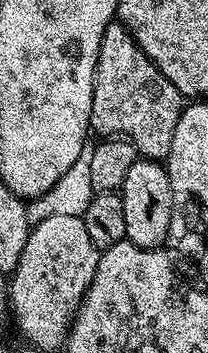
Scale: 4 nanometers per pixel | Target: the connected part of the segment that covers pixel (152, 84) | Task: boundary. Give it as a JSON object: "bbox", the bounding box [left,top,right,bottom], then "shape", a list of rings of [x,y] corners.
{"bbox":[89,21,183,161],"shape":[[[120,21],[107,25],[103,33],[103,41],[99,45],[97,68],[93,78],[93,96],[91,97],[91,117],[89,126],[101,137],[124,137],[135,145],[138,156],[146,159],[164,161],[171,149],[171,137],[175,133],[175,125],[181,116],[183,96],[177,92],[175,85],[163,77],[163,73],[139,49],[139,45],[131,37],[131,33]]]}

